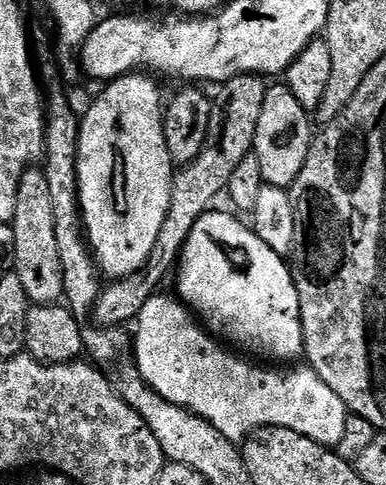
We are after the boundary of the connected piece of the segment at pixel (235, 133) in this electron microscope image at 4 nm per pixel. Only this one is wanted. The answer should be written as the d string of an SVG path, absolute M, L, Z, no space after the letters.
M236 76L220 85L218 92L221 93L217 100L215 96L212 101L213 109L199 158L184 165L173 177L171 206L167 210L167 218L163 218L163 226L159 230L159 238L155 238L149 261L140 274L113 280L110 288L108 285L104 289L103 297L97 298L89 315L96 327L121 328L128 320L129 323L136 321L139 310L143 310L145 303L158 295L160 288L157 287L164 282L168 272L170 275L176 269L187 238L191 230L195 230L195 222L199 222L204 212L210 211L212 204L209 203L228 189L231 174L239 167L239 162L251 155L266 87L266 81L259 76Z

